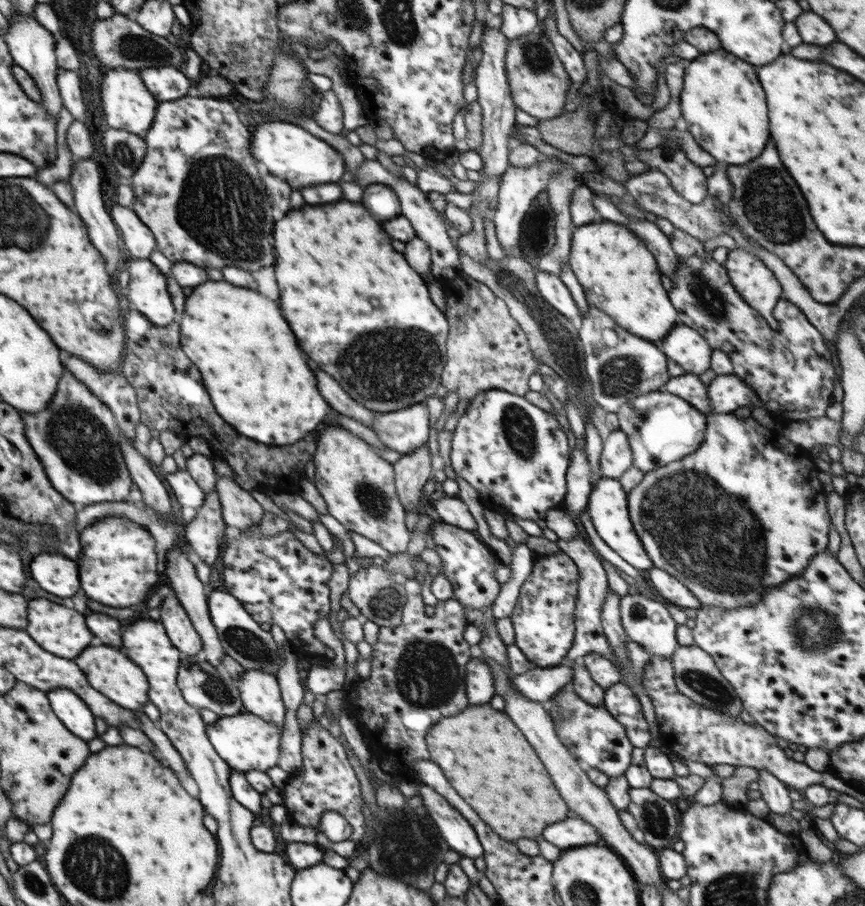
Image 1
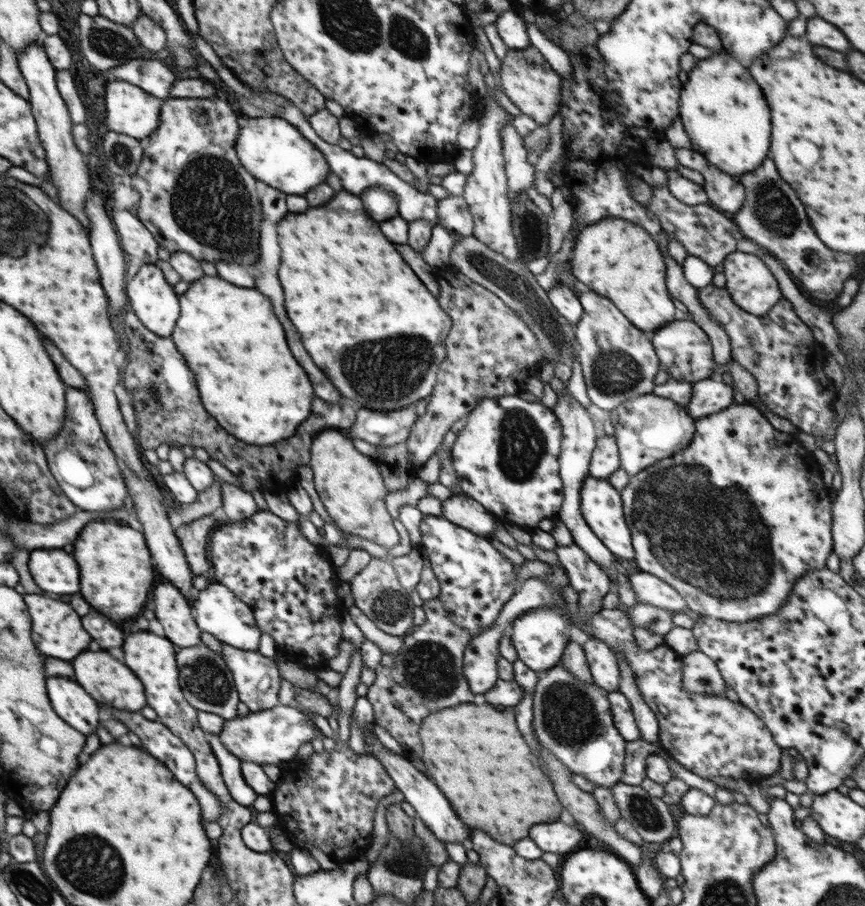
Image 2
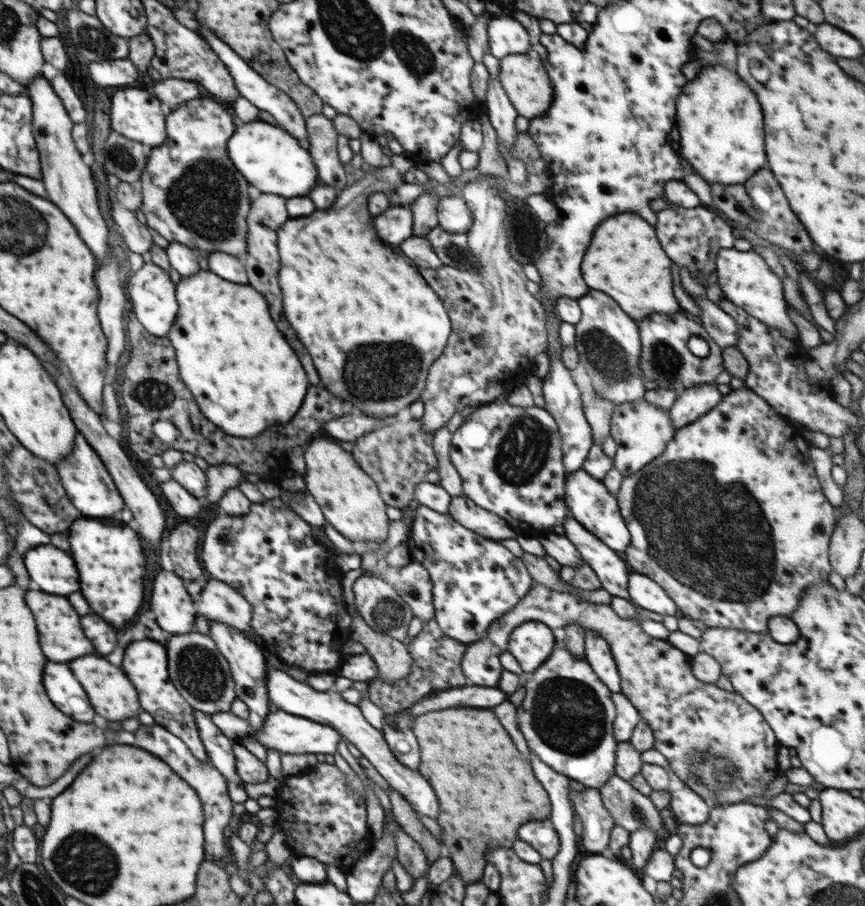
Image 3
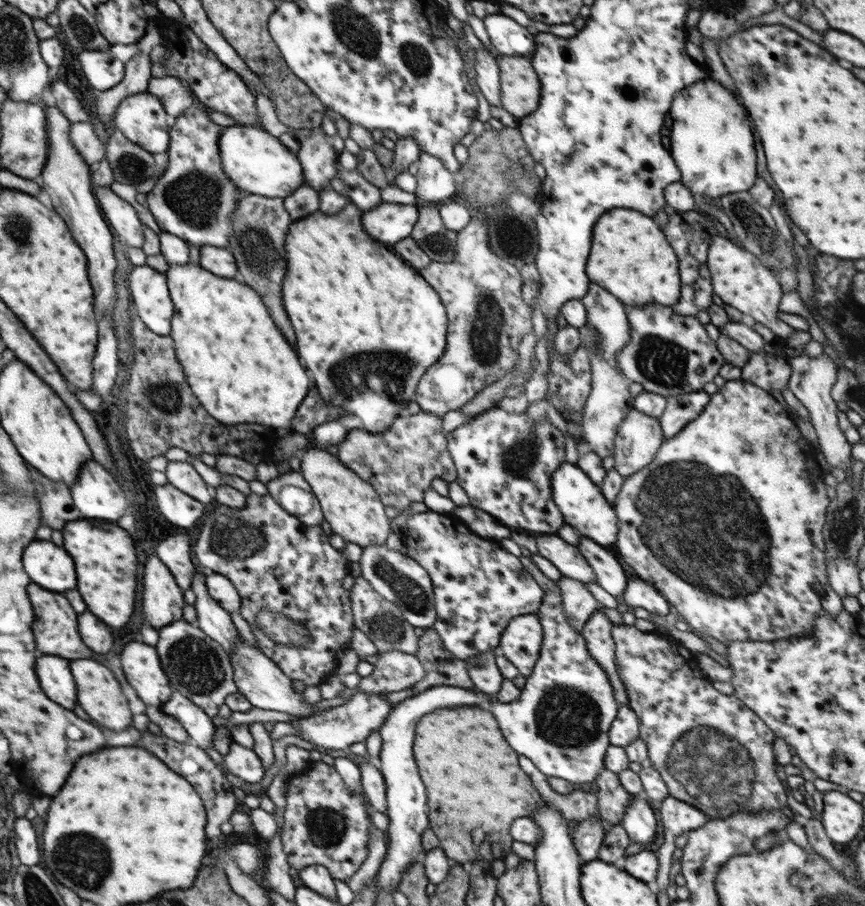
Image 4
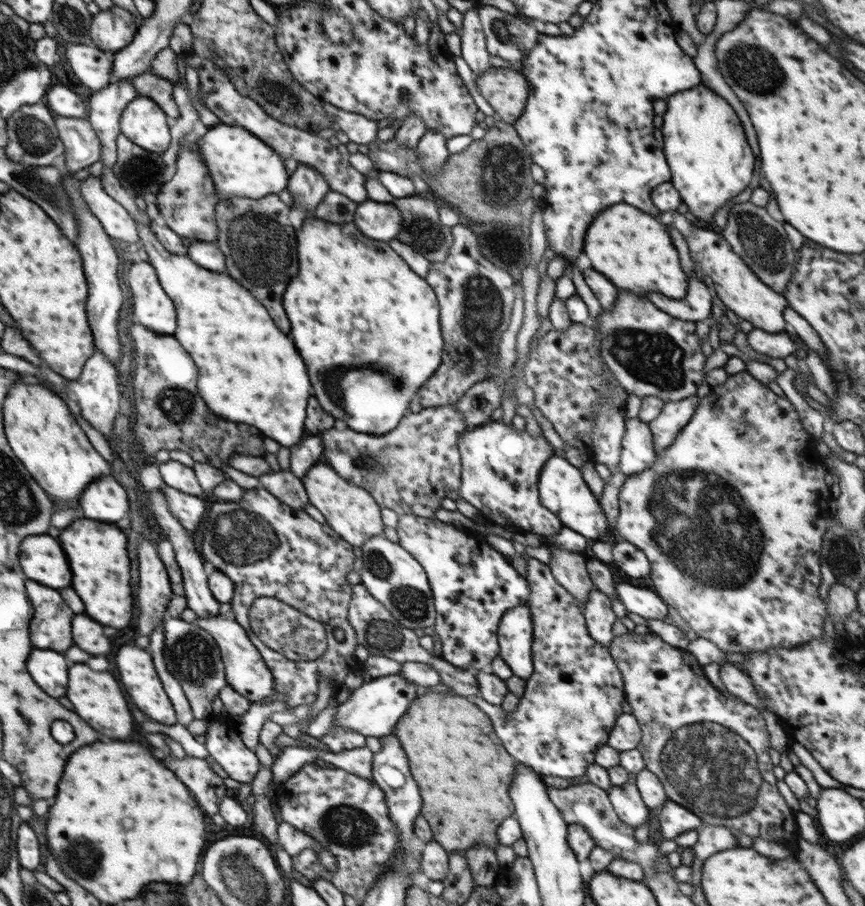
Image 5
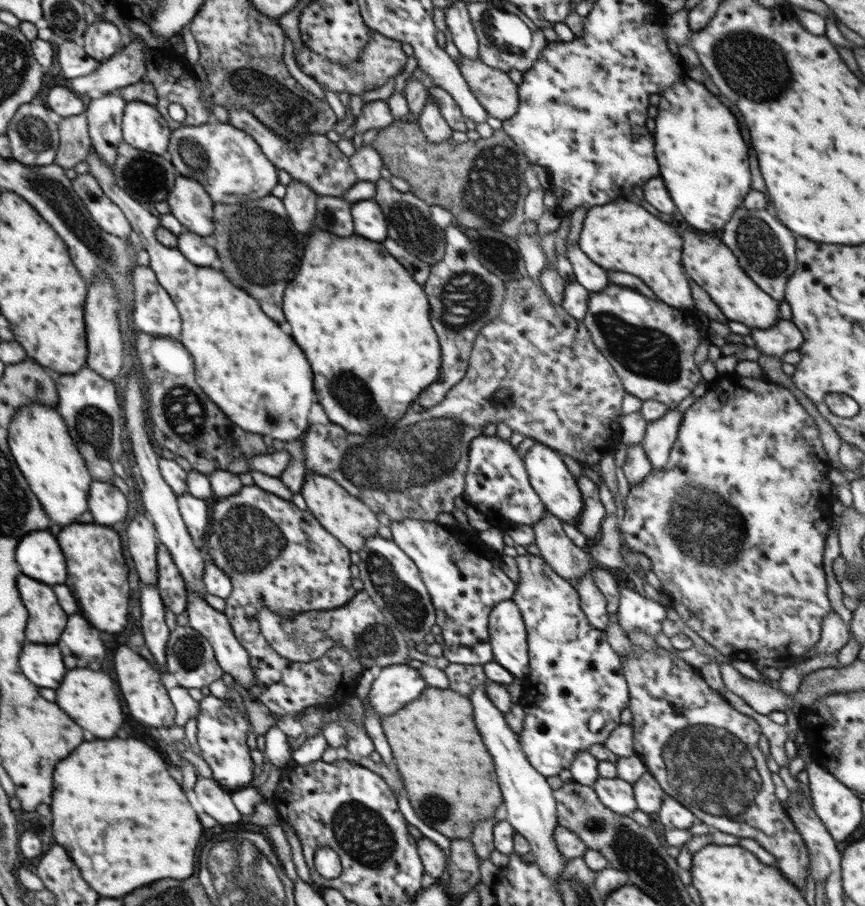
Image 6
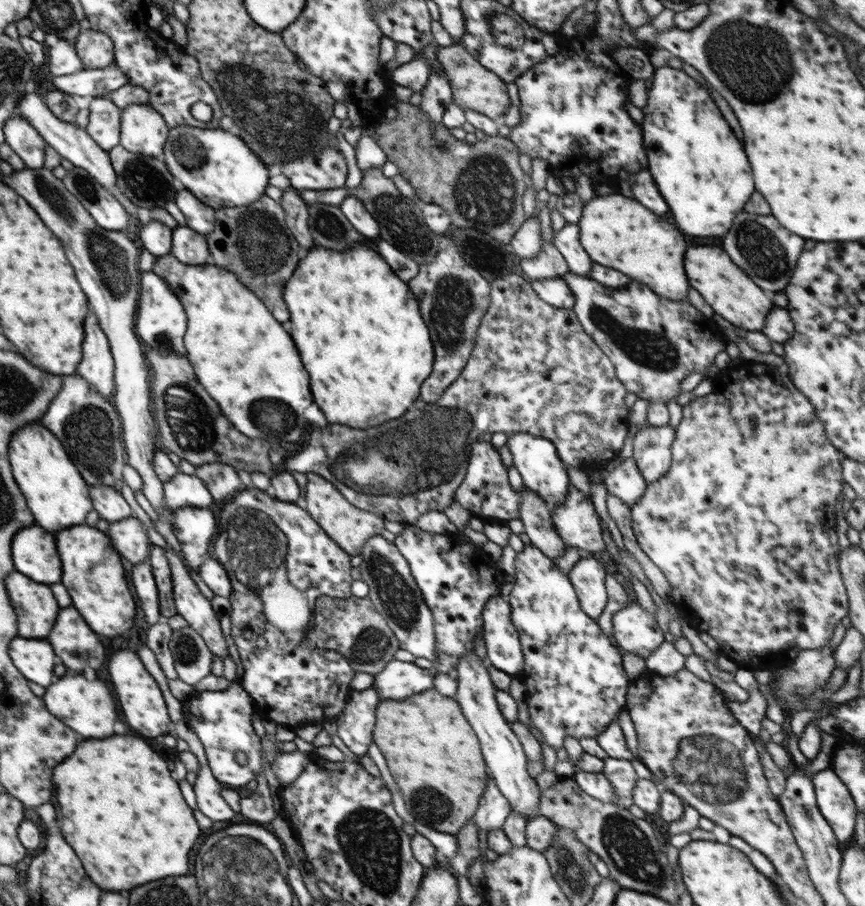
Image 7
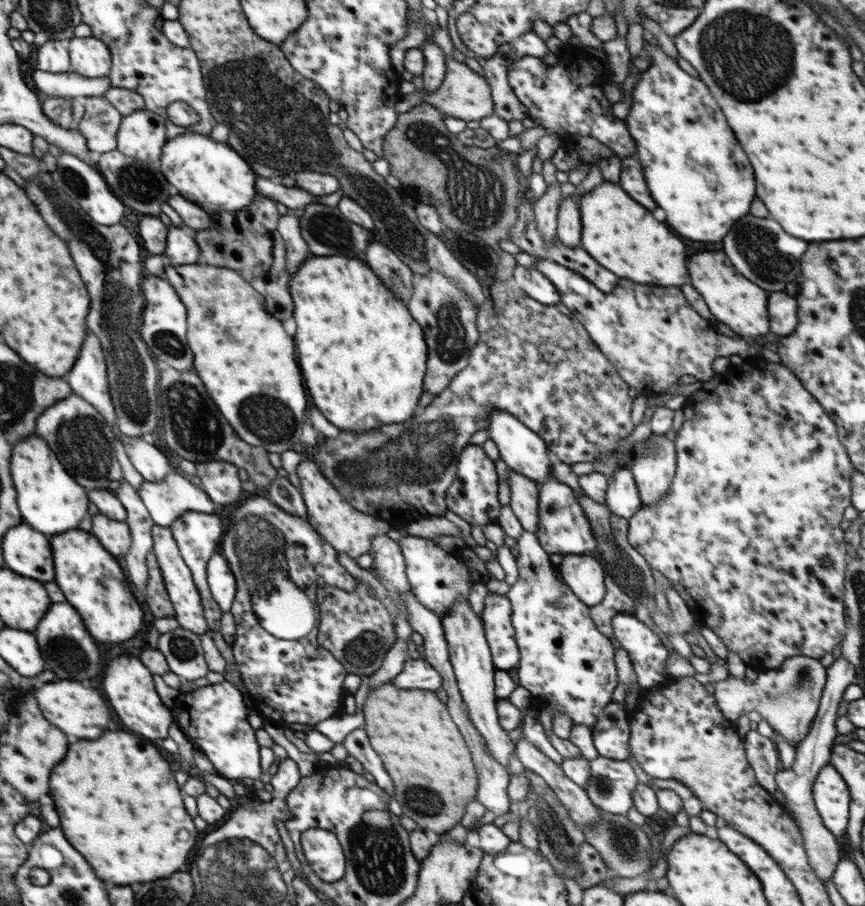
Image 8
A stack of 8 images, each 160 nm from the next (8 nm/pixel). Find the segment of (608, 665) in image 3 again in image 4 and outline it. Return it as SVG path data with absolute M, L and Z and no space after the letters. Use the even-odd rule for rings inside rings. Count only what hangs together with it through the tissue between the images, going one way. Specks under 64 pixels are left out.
M601 609L588 619L588 622L581 630L581 635L585 638L588 652L596 663L604 669L612 687L614 687L615 699L622 704L627 704L627 693L618 676L615 666L615 642L611 635L613 623L608 619Z

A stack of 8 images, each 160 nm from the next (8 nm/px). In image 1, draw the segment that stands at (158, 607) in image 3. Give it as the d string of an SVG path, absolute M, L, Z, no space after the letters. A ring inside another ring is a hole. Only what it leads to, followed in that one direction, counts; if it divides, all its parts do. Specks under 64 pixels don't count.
M172 595L166 597L161 604L160 614L162 614L160 620L167 629L172 645L182 653L182 656L202 654L203 645L200 635L177 597Z

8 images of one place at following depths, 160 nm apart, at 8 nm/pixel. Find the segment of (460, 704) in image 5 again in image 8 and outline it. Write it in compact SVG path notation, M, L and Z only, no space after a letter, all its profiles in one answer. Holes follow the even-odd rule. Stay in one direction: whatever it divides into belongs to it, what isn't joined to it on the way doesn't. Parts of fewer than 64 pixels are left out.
M386 683L376 689L370 689L364 704L363 715L366 718L366 734L372 748L382 758L388 774L396 786L396 800L400 802L404 816L412 818L424 831L434 830L443 836L461 822L467 804L476 797L478 780L474 772L472 756L458 726L448 714L448 706L440 701L437 694L428 690L398 689L392 683Z

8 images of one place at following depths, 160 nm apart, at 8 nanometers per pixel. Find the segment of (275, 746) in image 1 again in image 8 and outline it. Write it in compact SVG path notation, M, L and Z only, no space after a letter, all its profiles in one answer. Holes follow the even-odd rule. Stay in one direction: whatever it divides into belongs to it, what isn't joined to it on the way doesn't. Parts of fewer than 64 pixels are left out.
M407 660L403 670L394 678L392 683L398 689L430 690L437 693L443 687L443 679L438 670L434 669L426 660Z

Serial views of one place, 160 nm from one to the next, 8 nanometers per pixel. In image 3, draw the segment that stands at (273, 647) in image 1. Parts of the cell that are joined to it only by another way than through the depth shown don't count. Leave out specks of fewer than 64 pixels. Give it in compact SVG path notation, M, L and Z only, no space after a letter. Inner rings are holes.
M210 579L201 590L199 613L206 620L217 620L233 626L248 639L253 636L251 627L252 605L231 586Z

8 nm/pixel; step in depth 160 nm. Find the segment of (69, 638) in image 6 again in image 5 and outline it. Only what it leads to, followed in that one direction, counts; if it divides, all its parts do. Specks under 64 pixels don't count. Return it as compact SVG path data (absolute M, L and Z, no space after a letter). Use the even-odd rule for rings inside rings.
M84 614L76 616L76 646L92 656L102 656L112 650L110 640L102 634L102 626Z

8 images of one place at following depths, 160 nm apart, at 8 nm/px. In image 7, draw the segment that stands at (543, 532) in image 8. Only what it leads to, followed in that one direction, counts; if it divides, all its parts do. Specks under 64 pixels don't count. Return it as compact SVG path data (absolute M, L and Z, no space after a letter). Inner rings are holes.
M574 485L568 487L565 501L560 506L554 506L551 515L556 532L564 539L565 548L577 548L582 555L591 555L598 550L606 549L602 539L601 519L596 513L596 508L592 500Z

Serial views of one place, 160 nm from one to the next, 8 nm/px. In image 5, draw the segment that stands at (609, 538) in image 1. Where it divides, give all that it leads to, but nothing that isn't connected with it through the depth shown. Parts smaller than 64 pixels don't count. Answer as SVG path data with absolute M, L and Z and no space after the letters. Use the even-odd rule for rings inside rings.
M560 454L550 457L540 471L539 497L541 503L567 526L587 539L602 539L609 531L609 524L600 501L584 482L581 470L566 461Z

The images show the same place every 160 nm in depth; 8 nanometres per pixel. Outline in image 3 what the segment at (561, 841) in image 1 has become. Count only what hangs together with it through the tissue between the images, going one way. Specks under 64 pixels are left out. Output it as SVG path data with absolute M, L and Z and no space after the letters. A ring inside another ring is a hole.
M550 819L536 820L522 824L519 839L535 848L543 858L553 859L560 850L560 837Z

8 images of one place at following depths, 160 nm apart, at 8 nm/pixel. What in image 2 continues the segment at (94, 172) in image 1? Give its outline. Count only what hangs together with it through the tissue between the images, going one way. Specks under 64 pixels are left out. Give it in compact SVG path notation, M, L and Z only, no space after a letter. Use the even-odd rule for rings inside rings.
M92 195L92 202L88 202L88 216L92 216L94 230L92 234L92 246L96 246L96 262L100 262L100 278L104 278L104 290L108 290L108 300L112 302L112 318L120 314L122 306L128 302L124 294L124 268L126 260L120 242L119 234L116 234L110 216L106 214L102 204L94 204L95 196Z

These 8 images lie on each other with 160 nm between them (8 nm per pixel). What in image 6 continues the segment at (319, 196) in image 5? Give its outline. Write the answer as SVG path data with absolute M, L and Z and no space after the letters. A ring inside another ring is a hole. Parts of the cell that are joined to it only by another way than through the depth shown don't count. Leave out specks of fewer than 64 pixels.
M294 179L286 186L282 203L298 232L304 232L304 234L310 232L310 226L314 224L317 211L317 198L318 196L306 184L298 180Z

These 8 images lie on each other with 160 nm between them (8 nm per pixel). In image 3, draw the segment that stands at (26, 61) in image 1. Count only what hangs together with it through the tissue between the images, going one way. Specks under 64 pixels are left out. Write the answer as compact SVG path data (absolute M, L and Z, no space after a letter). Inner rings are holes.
M46 77L36 78L32 84L27 86L25 94L32 102L36 102L36 138L40 138L39 154L44 154L44 178L41 179L46 190L46 199L50 199L60 211L68 214L72 222L76 222L76 230L84 234L84 242L92 246L92 252L100 262L104 262L106 250L108 250L108 226L106 220L100 216L98 208L98 190L94 186L94 178L90 168L86 166L81 151L74 139L75 121L67 113L63 105L63 99L56 94L51 81Z

